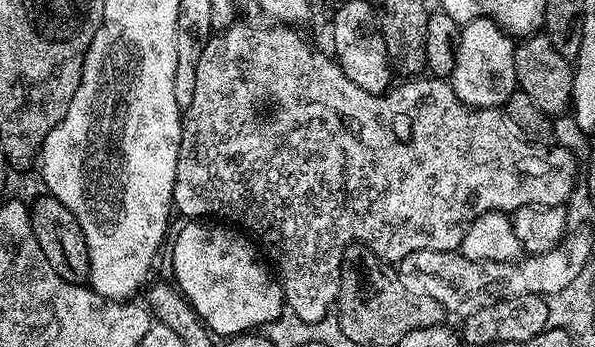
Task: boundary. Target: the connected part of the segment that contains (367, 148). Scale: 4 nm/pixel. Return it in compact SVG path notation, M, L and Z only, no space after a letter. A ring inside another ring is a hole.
M243 20L237 21L235 24L227 26L224 30L213 33L212 37L204 43L202 48L202 56L198 56L198 72L194 72L194 96L190 99L190 108L186 108L182 112L180 123L182 124L182 140L178 148L178 164L176 165L176 175L174 176L174 192L172 193L172 204L177 211L180 210L188 220L204 220L213 214L213 219L227 220L229 223L235 224L241 231L247 232L259 245L262 247L263 253L270 259L271 265L274 267L275 273L280 280L280 287L284 289L284 298L308 298L308 302L312 302L312 298L328 298L328 302L332 307L335 307L336 298L339 296L339 284L337 282L338 262L332 253L335 252L337 242L338 247L343 248L353 244L359 244L373 250L379 258L384 259L389 264L398 264L406 256L410 256L410 252L422 252L423 250L451 250L453 252L459 251L462 240L464 239L464 231L467 230L468 225L472 223L475 218L482 216L491 210L498 210L501 212L514 212L523 206L558 206L567 203L567 198L571 196L572 189L578 186L578 162L576 166L576 158L564 146L556 146L557 144L537 144L534 142L527 142L523 136L520 135L519 130L512 125L508 120L507 114L503 109L493 108L490 110L477 110L471 106L463 104L458 105L456 100L456 93L452 87L451 81L437 78L433 76L416 76L411 80L404 80L400 87L389 89L383 94L371 94L362 88L358 88L358 84L354 84L354 80L350 80L342 72L342 68L331 57L328 58L320 50L315 50L302 35L299 34L299 29L293 28L288 24L264 24L268 26L247 26ZM268 106L268 115L265 117L260 115L260 110L266 109ZM456 108L456 126L452 126L452 109Z

